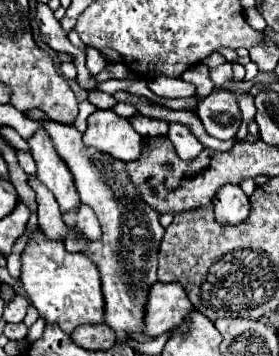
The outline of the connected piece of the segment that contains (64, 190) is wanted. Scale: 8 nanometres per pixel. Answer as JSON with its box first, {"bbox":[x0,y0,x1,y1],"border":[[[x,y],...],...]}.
{"bbox":[30,130,80,212],"border":[[[38,130],[30,140],[32,156],[38,164],[38,178],[54,192],[56,202],[60,204],[62,212],[68,212],[80,204],[76,186],[72,184],[72,172],[68,166],[64,166],[64,160],[58,158],[56,148],[52,146],[48,134],[44,130]]]}

